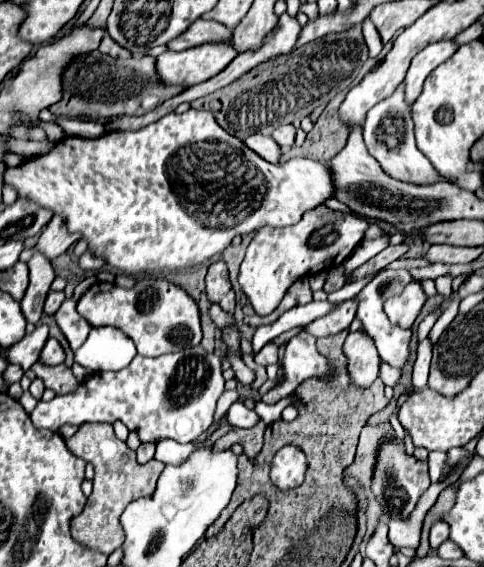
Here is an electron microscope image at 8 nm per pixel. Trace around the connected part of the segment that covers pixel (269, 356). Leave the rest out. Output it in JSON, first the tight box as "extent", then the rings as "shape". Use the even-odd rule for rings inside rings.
{"extent":[253,342,279,366],"shape":[[[269,342],[269,344],[265,344],[259,352],[253,354],[253,360],[255,360],[257,364],[261,364],[261,366],[277,364],[277,362],[279,362],[279,358],[277,358],[277,350],[279,350],[279,348],[277,348],[273,342]]]}

